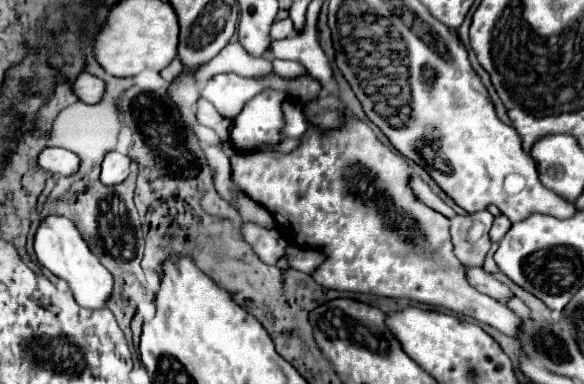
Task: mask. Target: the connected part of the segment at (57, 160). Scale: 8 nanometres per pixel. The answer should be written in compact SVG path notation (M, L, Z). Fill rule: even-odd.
M46 147L40 157L38 163L44 171L50 171L52 175L72 175L78 171L80 159L68 151L68 149L56 149L56 147Z

